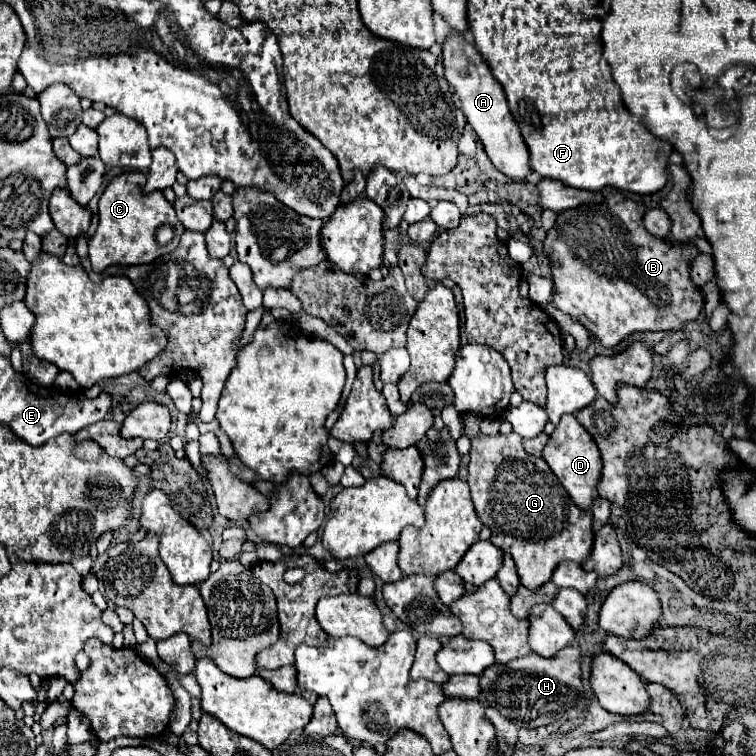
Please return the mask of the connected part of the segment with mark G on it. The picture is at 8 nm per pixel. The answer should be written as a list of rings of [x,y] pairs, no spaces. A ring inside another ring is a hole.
[[[497,434],[497,436],[483,436],[477,438],[477,442],[471,442],[469,452],[469,488],[473,496],[473,504],[477,510],[477,516],[483,524],[491,528],[491,542],[501,548],[503,552],[509,552],[515,560],[521,584],[529,590],[539,590],[545,582],[551,580],[553,570],[559,562],[577,562],[589,558],[593,548],[593,514],[587,510],[581,510],[575,506],[575,502],[569,498],[567,490],[561,486],[557,476],[551,472],[547,462],[543,458],[533,458],[525,452],[519,434]]]

